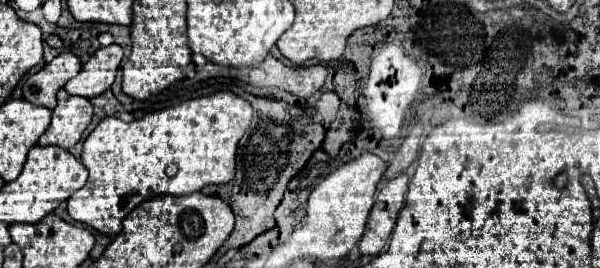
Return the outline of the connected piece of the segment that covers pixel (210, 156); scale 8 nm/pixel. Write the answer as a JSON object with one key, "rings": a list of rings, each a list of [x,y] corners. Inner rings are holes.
{"rings":[[[216,92],[210,96],[186,100],[178,106],[146,114],[144,118],[128,124],[118,118],[100,120],[100,124],[90,132],[90,136],[84,142],[82,164],[90,172],[90,178],[84,184],[84,188],[74,192],[72,198],[68,200],[70,218],[102,234],[116,236],[122,230],[122,220],[148,198],[160,194],[184,196],[184,194],[200,192],[208,184],[228,184],[234,176],[238,142],[244,136],[250,120],[252,120],[252,106],[244,98],[232,92]]]}

